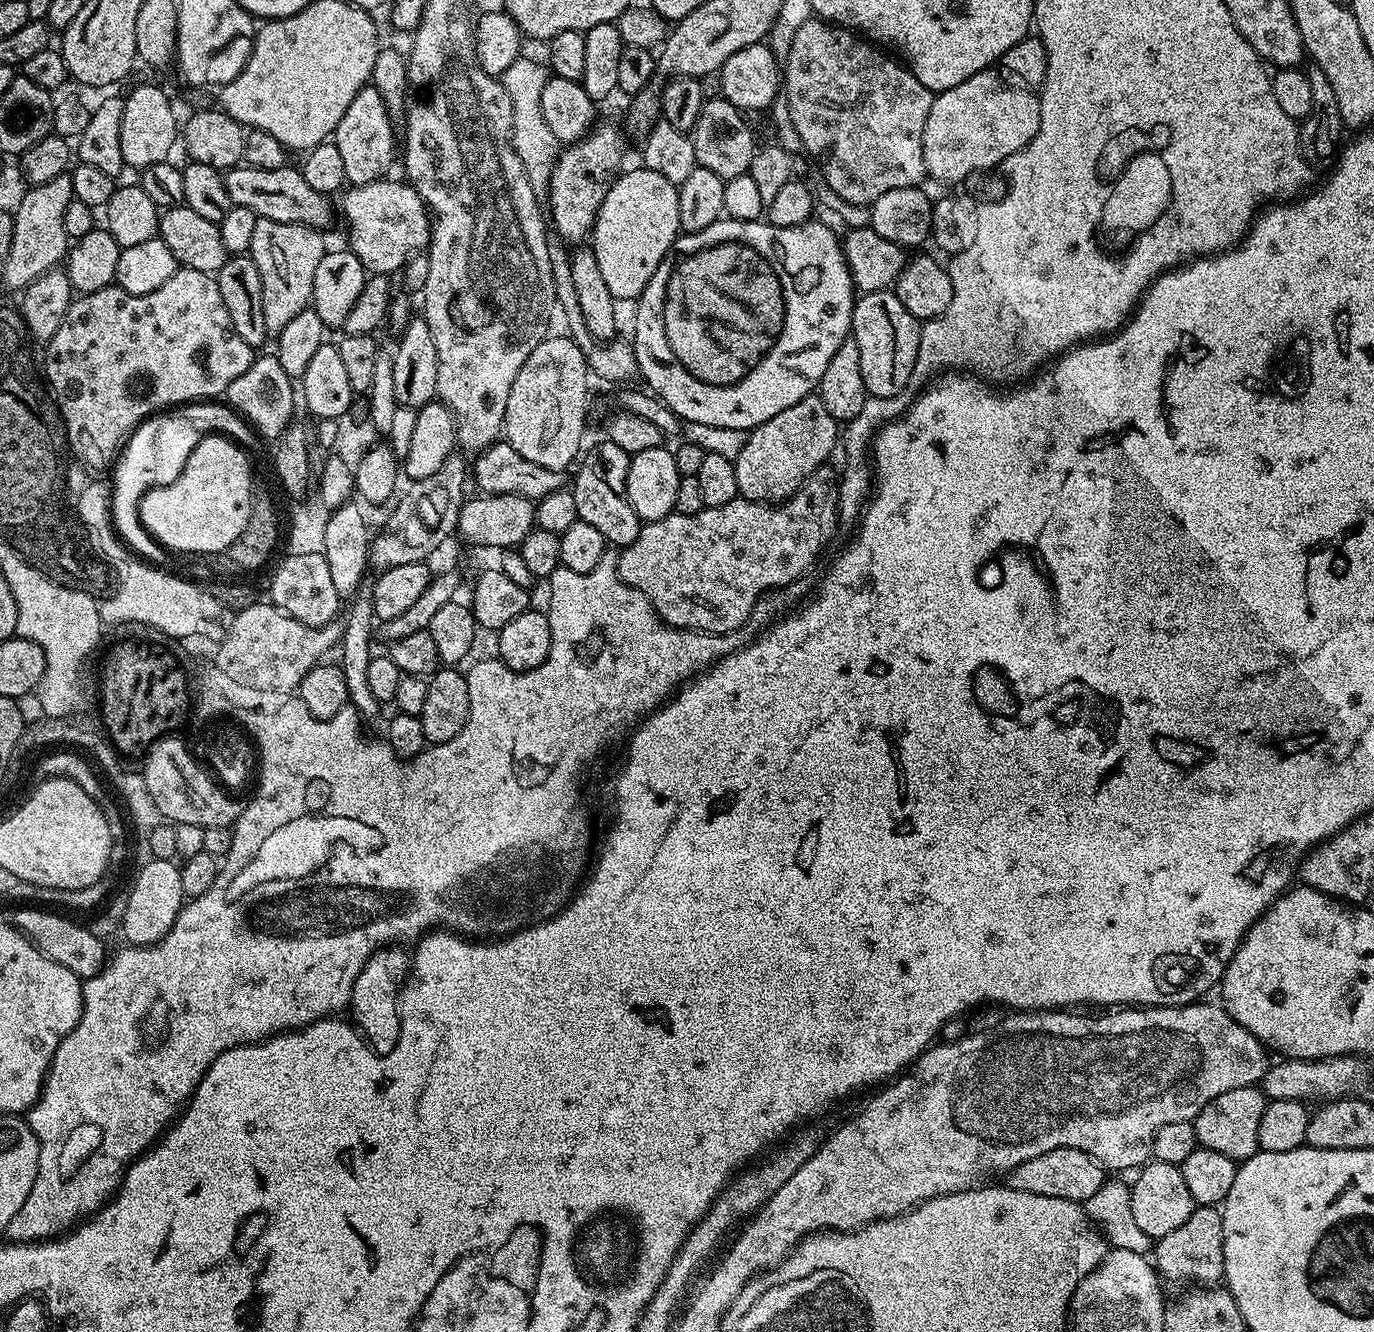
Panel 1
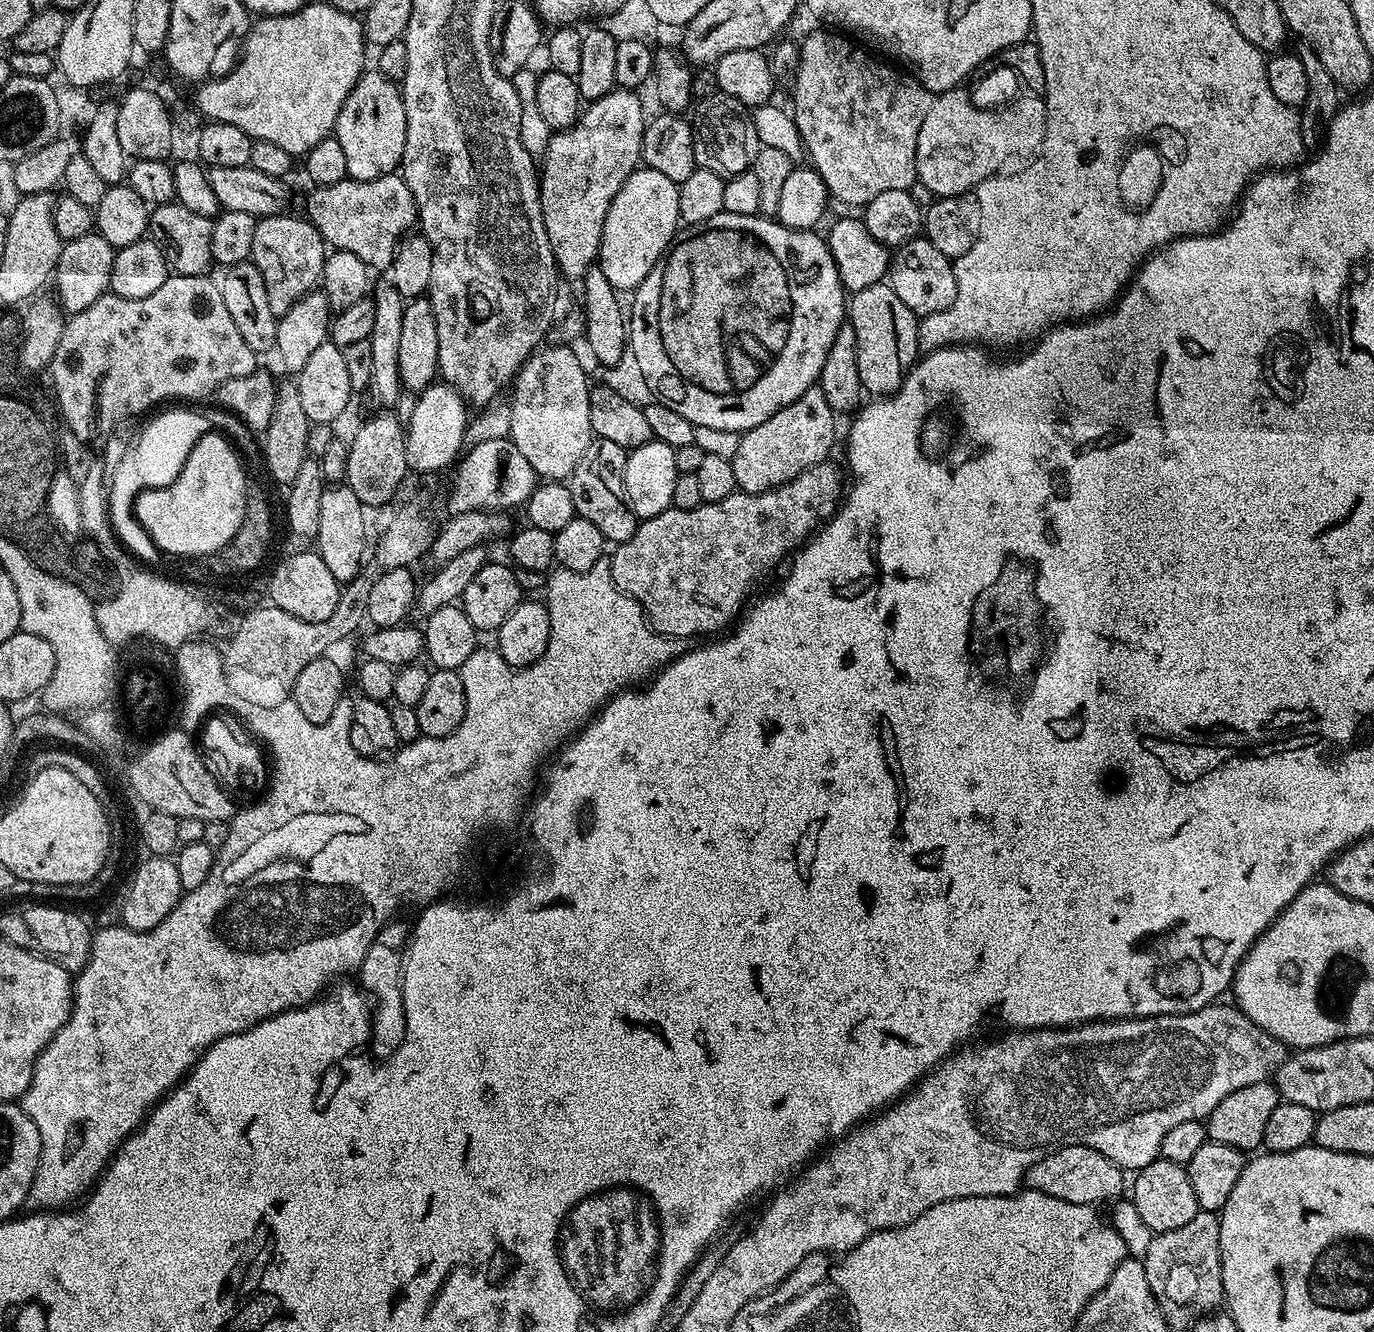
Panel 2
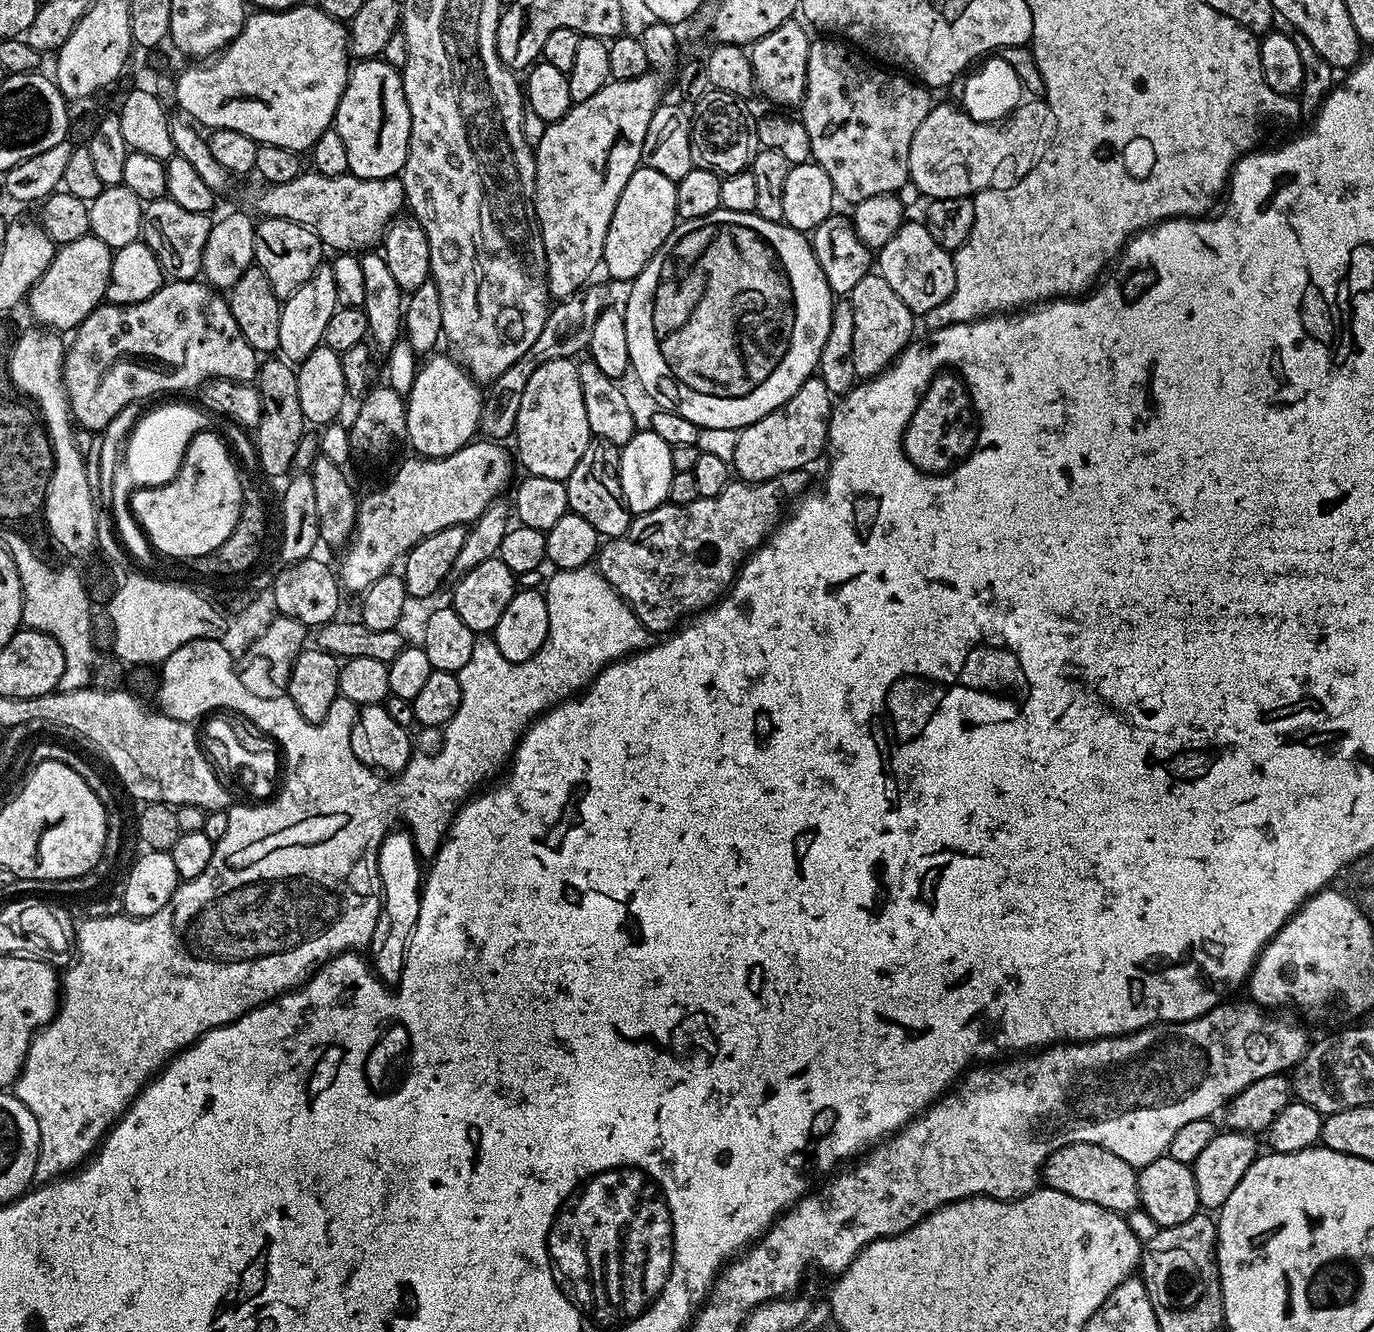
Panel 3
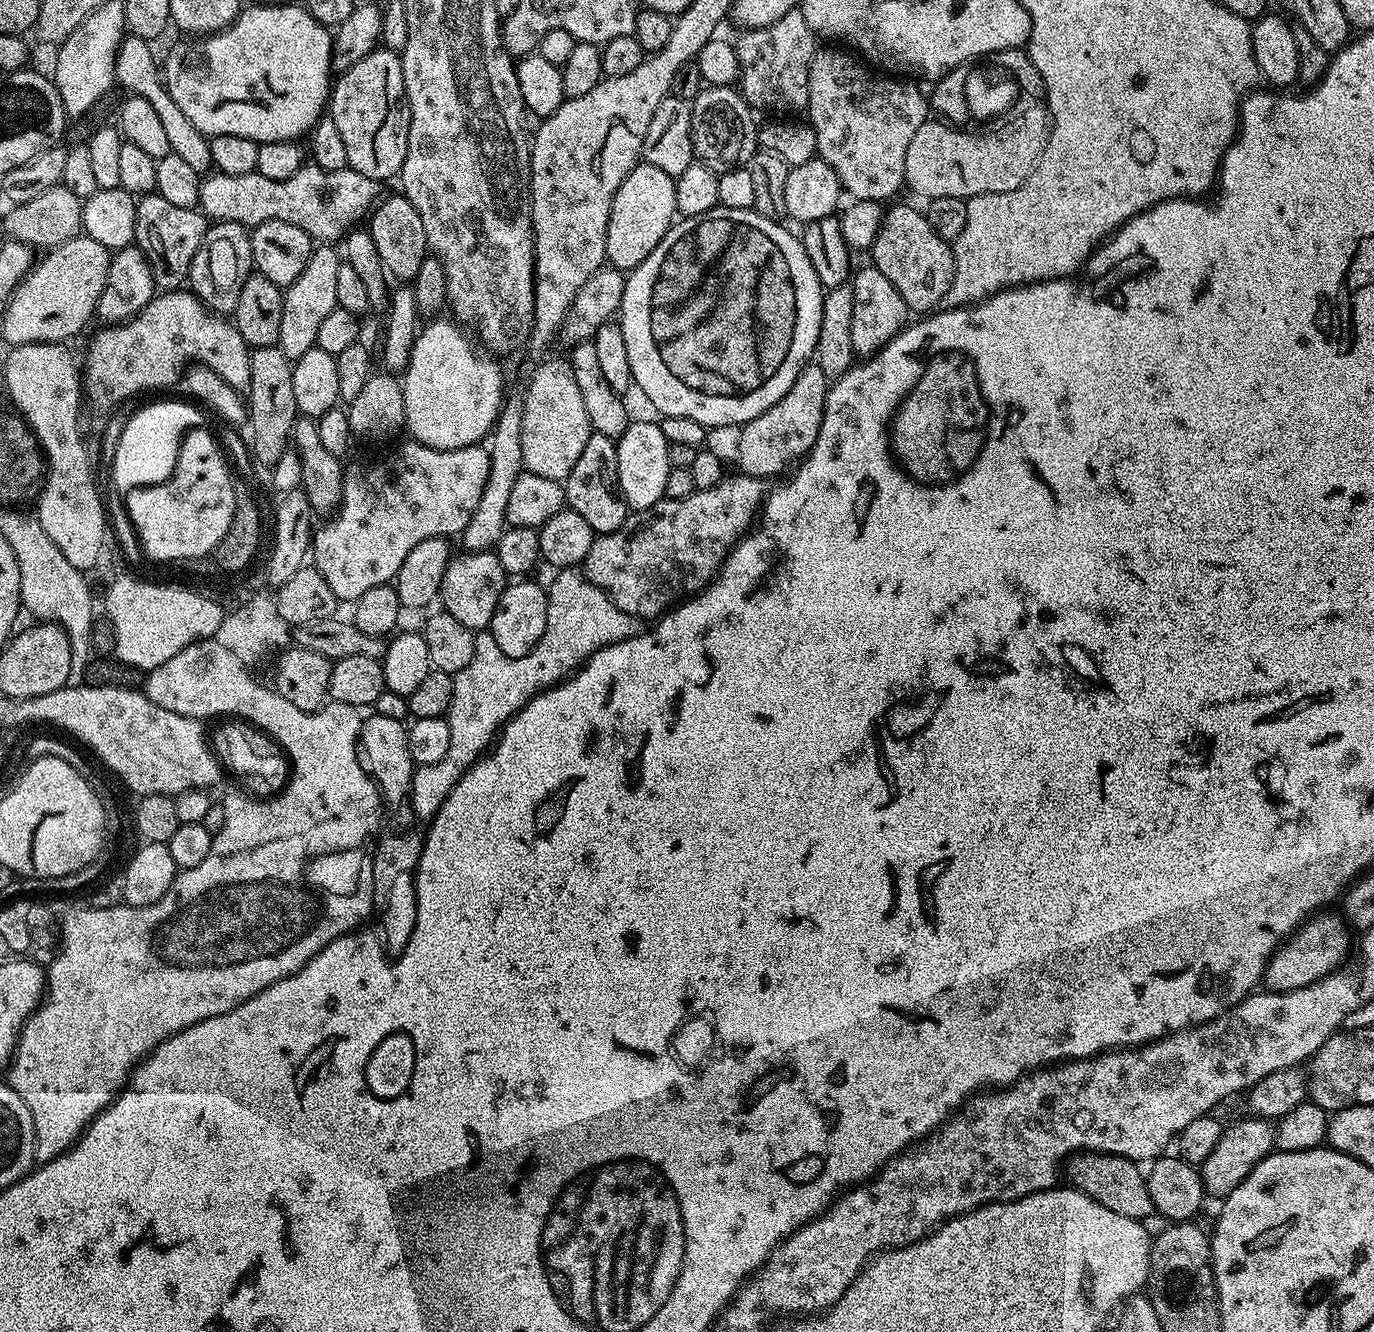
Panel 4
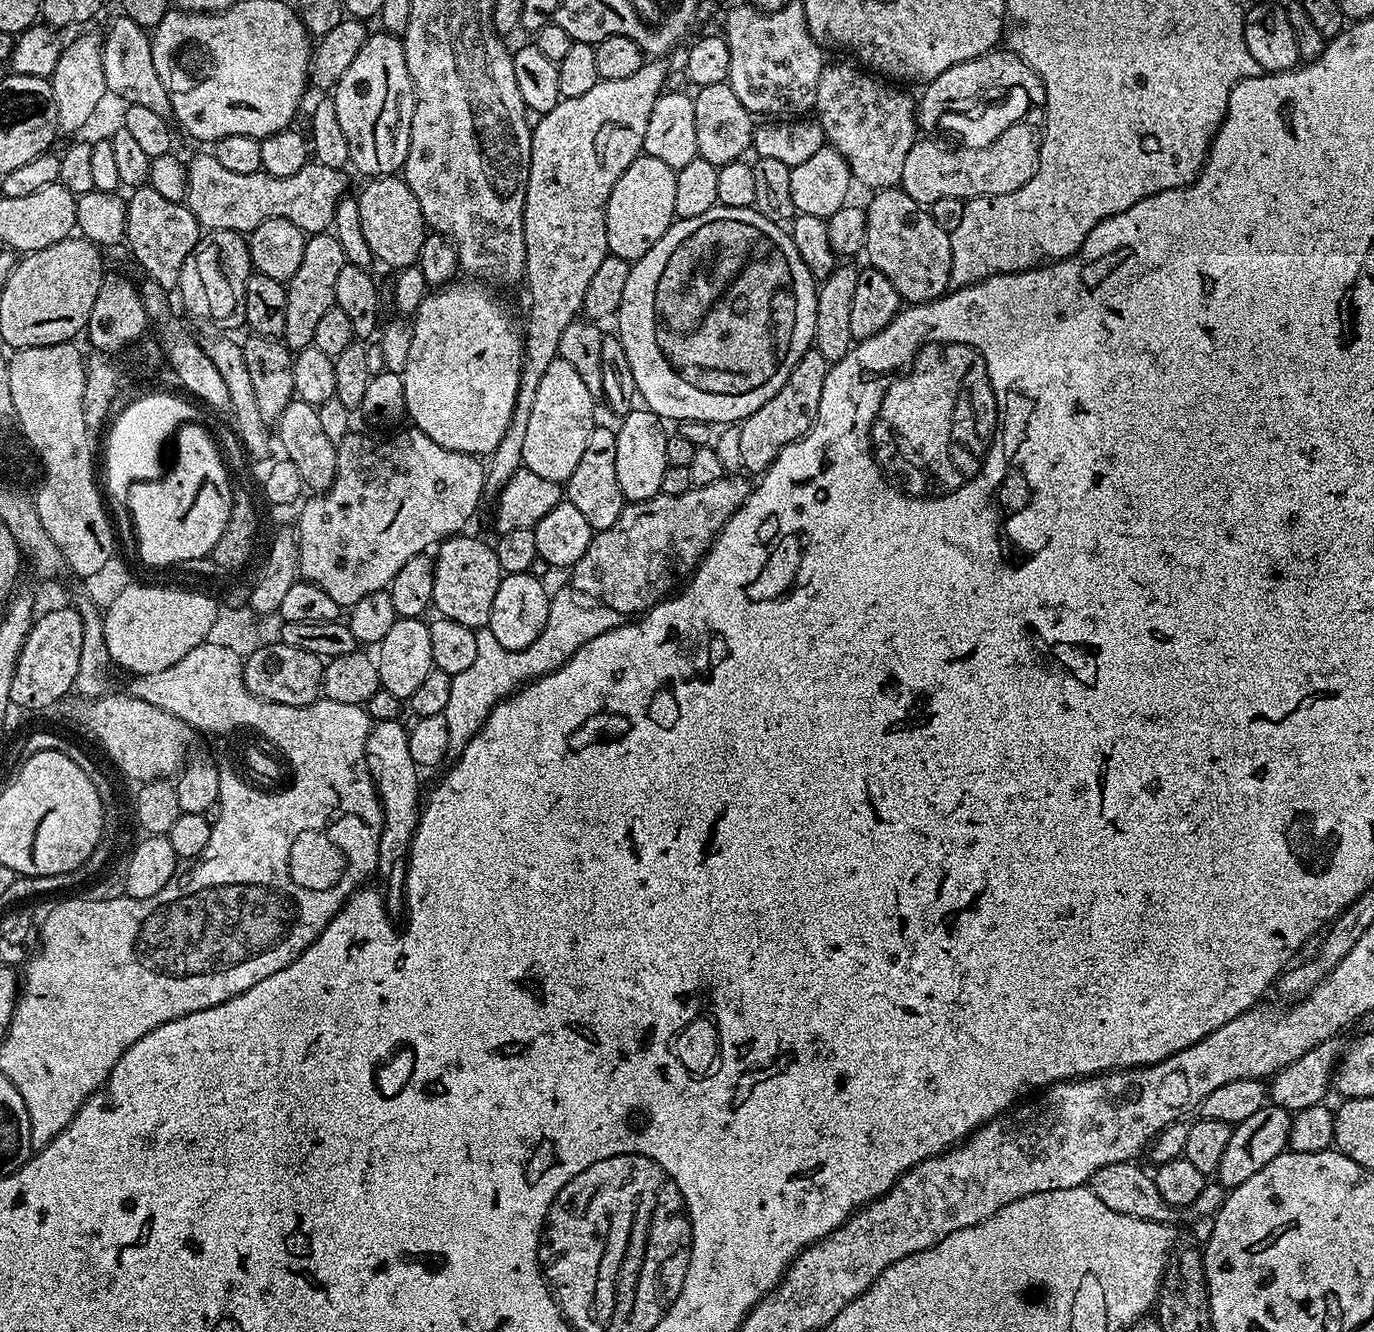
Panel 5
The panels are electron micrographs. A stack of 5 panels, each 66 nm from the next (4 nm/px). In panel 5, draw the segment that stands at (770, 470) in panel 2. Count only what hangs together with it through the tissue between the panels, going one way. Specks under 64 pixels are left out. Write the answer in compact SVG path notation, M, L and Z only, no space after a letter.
M809 350L802 354L798 366L790 370L790 378L786 378L786 386L766 402L766 406L754 410L739 425L742 438L742 462L747 471L762 474L772 465L774 458L787 444L805 436L810 426L816 420L818 414L818 402L822 402L822 386L826 386L826 374L830 367L830 361L822 358L822 354L815 350Z

